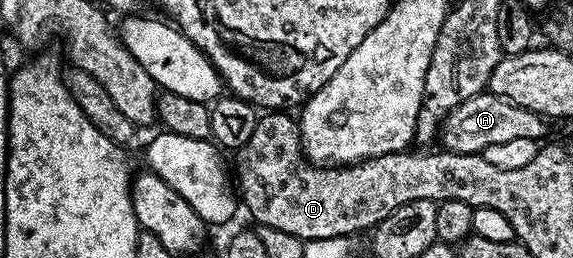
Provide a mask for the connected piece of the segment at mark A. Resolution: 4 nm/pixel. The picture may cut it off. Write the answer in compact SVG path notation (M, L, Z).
M483 92L464 100L446 115L440 126L440 142L445 149L458 154L481 154L490 145L500 145L524 137L542 140L547 119L528 108L520 108L500 96Z

